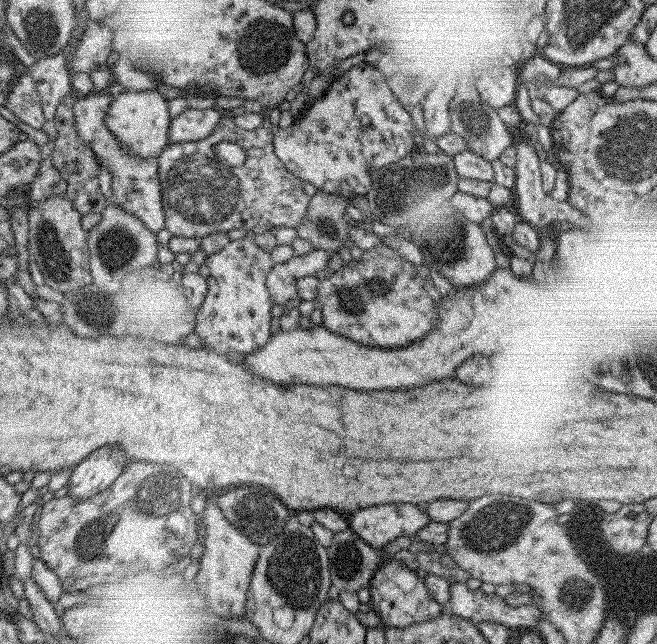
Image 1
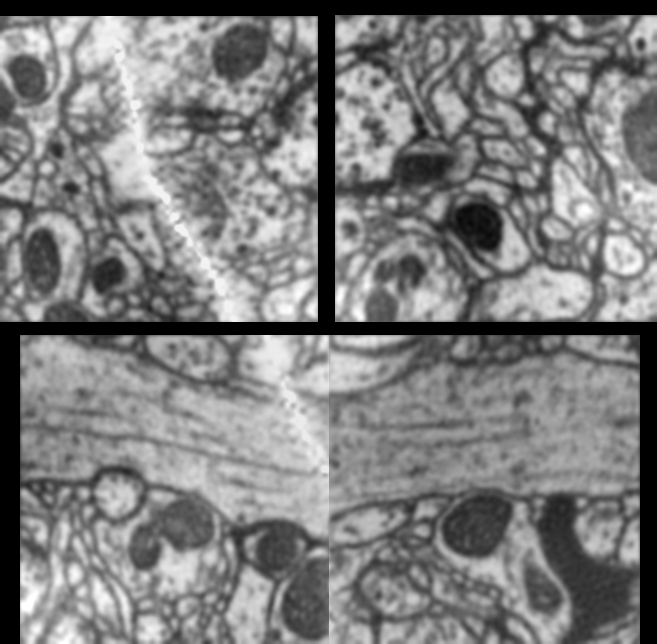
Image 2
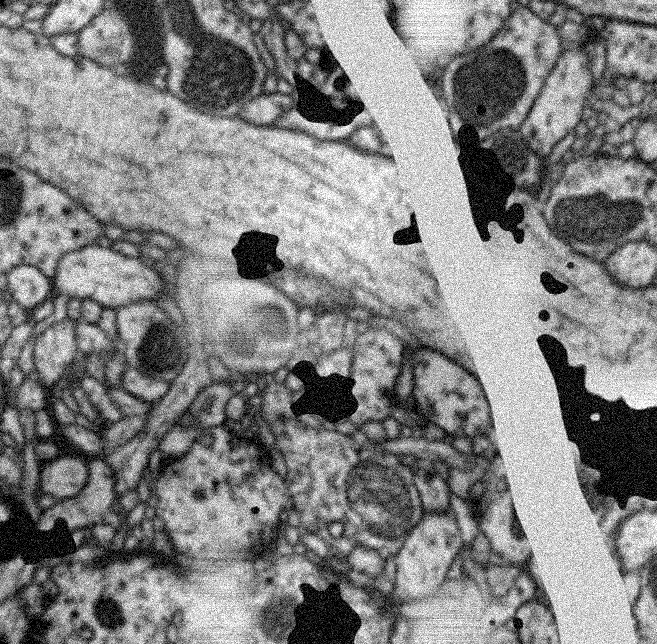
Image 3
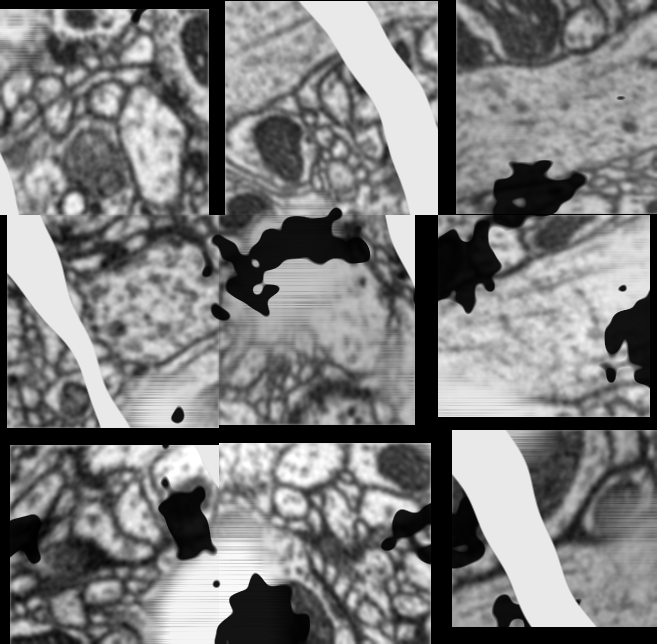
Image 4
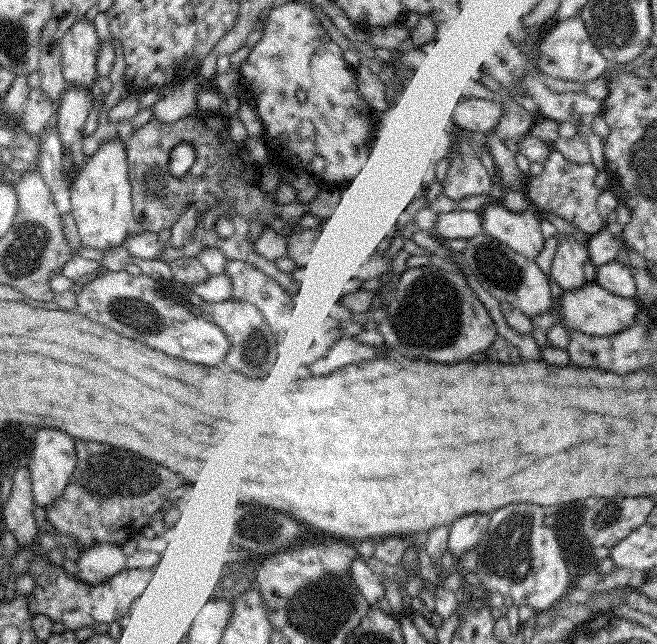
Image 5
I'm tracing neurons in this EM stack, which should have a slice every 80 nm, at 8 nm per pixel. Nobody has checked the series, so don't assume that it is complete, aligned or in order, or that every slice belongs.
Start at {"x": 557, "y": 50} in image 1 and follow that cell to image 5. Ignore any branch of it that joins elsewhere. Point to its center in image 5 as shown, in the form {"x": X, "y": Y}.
{"x": 618, "y": 18}

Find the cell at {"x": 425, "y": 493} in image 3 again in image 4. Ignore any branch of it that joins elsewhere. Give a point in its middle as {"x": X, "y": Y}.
{"x": 107, "y": 99}

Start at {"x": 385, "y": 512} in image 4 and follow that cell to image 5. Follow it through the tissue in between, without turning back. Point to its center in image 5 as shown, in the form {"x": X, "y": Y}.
{"x": 522, "y": 233}

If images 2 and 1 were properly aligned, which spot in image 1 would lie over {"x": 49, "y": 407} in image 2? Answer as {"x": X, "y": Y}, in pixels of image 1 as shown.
{"x": 57, "y": 398}

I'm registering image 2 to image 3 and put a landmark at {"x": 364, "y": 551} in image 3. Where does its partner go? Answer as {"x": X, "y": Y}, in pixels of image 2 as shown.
{"x": 180, "y": 146}

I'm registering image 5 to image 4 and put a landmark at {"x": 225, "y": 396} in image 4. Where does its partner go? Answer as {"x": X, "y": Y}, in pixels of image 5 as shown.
{"x": 525, "y": 99}

